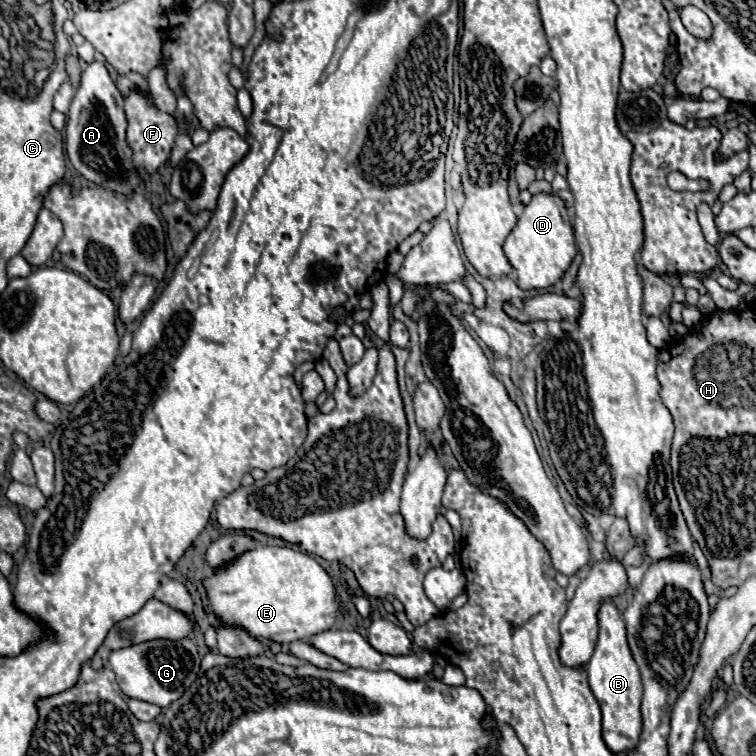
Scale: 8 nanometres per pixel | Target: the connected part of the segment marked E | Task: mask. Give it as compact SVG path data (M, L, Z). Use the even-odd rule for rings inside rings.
M254 547L252 551L246 551L244 555L240 555L240 559L236 559L236 563L226 563L224 567L216 567L204 581L204 589L206 589L206 597L208 597L208 613L214 615L224 627L244 627L244 631L248 631L252 637L256 639L272 639L276 643L292 643L292 641L308 641L308 637L318 635L322 631L332 629L338 623L338 613L340 613L340 603L338 603L338 595L336 589L332 585L332 579L326 575L326 571L304 551L294 551L290 547Z

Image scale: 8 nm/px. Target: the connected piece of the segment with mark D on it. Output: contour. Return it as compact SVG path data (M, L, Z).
M544 193L534 195L524 207L524 213L518 217L518 225L506 237L504 253L518 273L520 289L546 289L556 285L578 253L572 235L572 219L562 199Z

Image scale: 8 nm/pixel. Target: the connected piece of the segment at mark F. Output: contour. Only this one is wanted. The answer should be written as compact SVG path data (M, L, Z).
M136 91L126 97L126 117L128 117L128 139L130 139L132 151L134 151L134 163L138 167L144 167L148 173L156 171L170 157L172 145L174 145L174 135L178 135L176 119L168 113L158 111L156 105L152 103L152 99L142 91Z

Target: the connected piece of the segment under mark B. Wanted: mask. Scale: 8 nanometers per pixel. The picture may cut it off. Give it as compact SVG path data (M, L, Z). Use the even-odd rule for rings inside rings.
M612 601L602 603L600 613L598 613L598 625L600 625L600 637L596 641L594 655L590 657L590 661L586 665L586 671L588 671L590 689L602 709L602 739L604 739L606 747L618 755L618 753L632 751L640 739L642 679L640 679L636 661L632 659L628 641L626 641L624 619Z

